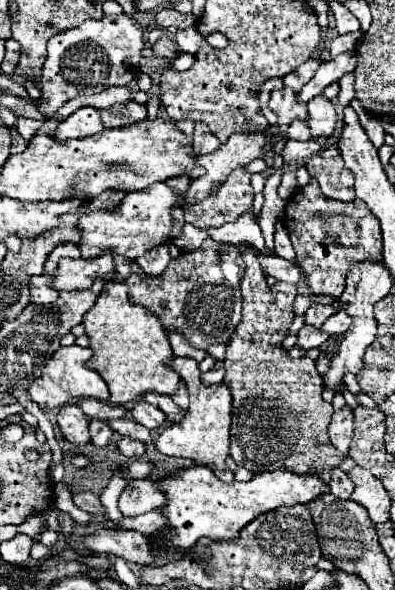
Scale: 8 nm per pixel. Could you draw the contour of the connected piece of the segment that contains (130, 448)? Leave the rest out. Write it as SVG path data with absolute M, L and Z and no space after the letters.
M122 437L118 441L118 449L122 455L126 455L128 459L140 459L146 453L146 445L140 441L134 441L130 437Z

